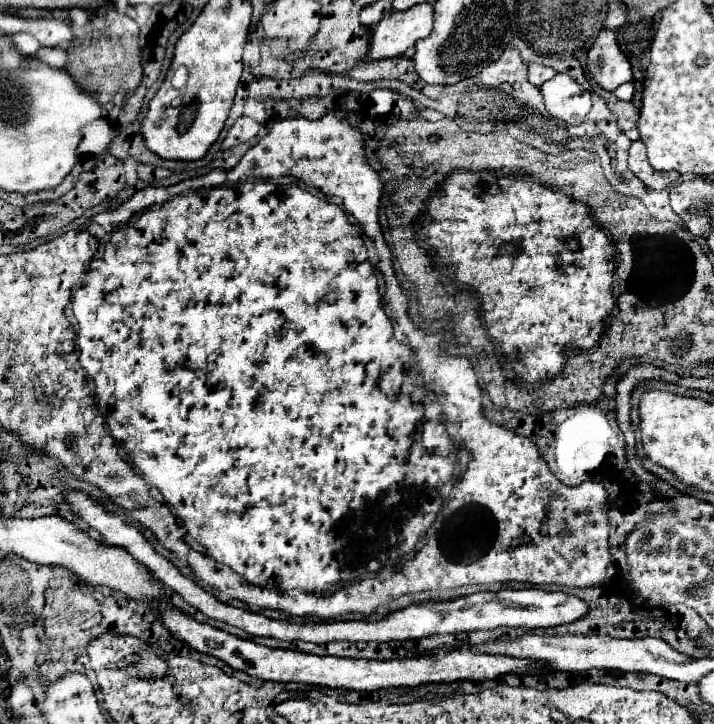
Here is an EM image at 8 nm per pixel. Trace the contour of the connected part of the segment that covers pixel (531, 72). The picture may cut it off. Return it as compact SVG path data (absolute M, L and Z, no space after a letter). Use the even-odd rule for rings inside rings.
M530 64L530 68L528 68L528 78L530 78L530 82L534 84L534 86L542 86L546 80L550 80L550 78L554 78L558 72L554 70L554 68L548 68L548 66L542 66L542 64Z

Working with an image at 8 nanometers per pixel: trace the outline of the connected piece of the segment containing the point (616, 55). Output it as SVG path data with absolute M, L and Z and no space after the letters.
M602 30L588 50L588 74L606 92L632 82L632 68L616 44L616 30Z

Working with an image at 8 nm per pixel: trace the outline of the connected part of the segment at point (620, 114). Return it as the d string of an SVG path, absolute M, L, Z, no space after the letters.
M620 102L622 108L616 110L616 122L620 126L620 130L630 138L630 140L638 140L638 128L636 128L636 122L638 122L638 110L636 106L632 106L632 102Z

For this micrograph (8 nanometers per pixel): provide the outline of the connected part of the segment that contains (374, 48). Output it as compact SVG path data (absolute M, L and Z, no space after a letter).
M416 4L404 12L386 14L370 32L370 48L362 60L398 58L408 54L416 40L432 32L432 4Z

